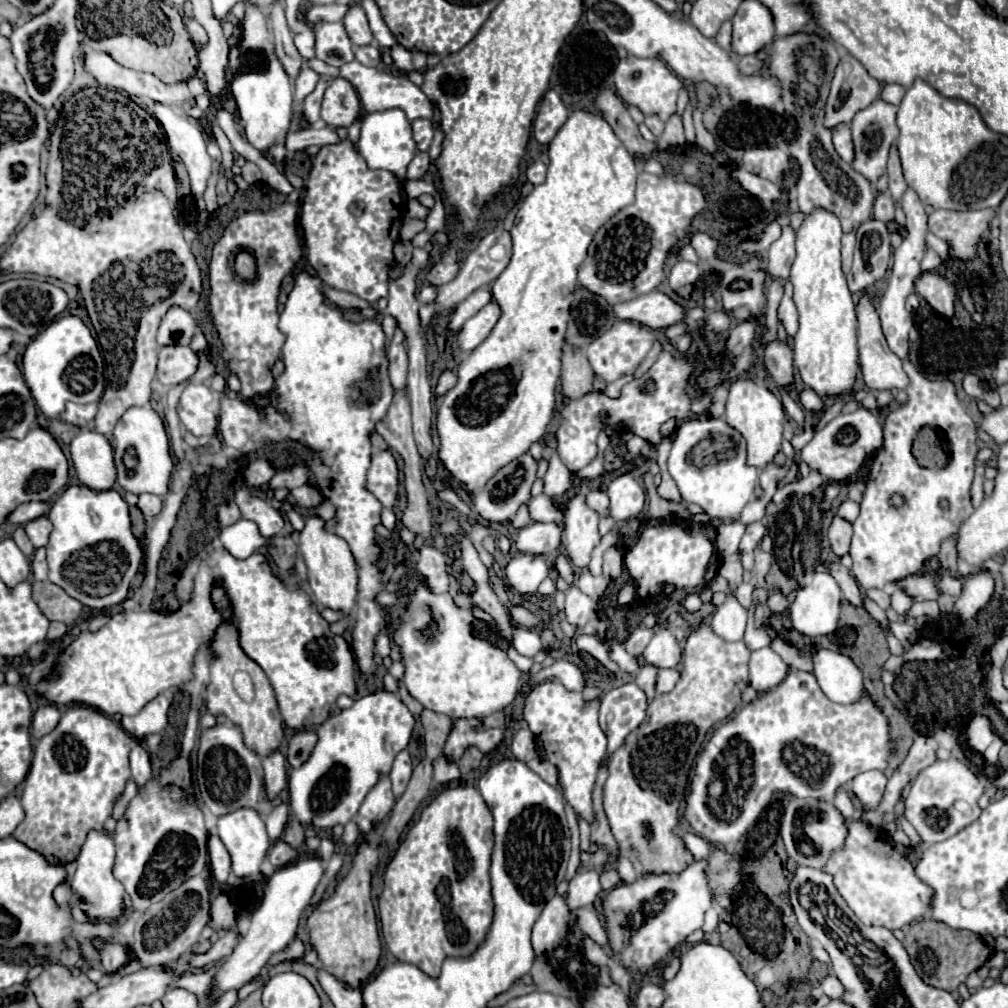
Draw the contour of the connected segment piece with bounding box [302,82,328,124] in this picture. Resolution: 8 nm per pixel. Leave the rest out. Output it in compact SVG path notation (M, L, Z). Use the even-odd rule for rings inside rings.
M318 82L316 88L302 102L302 118L310 124L320 120L320 104L322 104L322 94L324 94L326 86L328 86L326 82Z

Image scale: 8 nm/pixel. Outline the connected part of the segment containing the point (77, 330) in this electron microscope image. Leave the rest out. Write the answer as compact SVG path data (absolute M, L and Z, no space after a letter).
M76 316L56 318L26 346L22 374L37 407L48 420L60 416L66 402L98 402L104 392L104 360L90 330Z

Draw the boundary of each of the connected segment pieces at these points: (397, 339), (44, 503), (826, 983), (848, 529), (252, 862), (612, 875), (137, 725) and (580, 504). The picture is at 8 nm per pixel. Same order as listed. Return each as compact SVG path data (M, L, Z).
M394 332L388 344L388 360L390 360L390 380L394 390L406 386L406 372L408 372L408 354L404 348L404 334Z
M38 500L38 502L26 502L26 504L20 504L20 508L16 508L10 516L8 516L8 522L10 524L26 524L34 518L40 518L44 516L48 510L50 510L52 502L48 500Z
M828 974L828 976L820 982L820 990L822 990L826 996L830 996L830 998L840 998L840 992L844 992L840 980L836 980L834 974Z
M834 516L828 526L828 540L836 556L848 554L850 538L852 538L852 524L840 516Z
M240 808L236 812L230 812L222 818L218 818L218 836L224 842L226 850L230 852L232 858L232 872L240 876L244 882L260 882L262 872L260 866L268 854L270 848L270 838L266 834L264 820L258 816L258 812L252 812L250 808Z
M604 868L604 870L602 870L602 874L600 874L600 884L602 884L604 890L614 888L614 886L620 884L620 882L622 882L622 880L620 880L620 876L618 876L616 870L612 870L612 868Z
M158 694L136 716L124 716L122 726L136 740L142 740L150 734L158 734L168 724L168 706L170 700L164 694Z
M578 494L570 500L566 508L566 530L564 530L564 548L574 568L586 568L592 556L592 550L600 544L598 534L600 516L584 504L584 494Z

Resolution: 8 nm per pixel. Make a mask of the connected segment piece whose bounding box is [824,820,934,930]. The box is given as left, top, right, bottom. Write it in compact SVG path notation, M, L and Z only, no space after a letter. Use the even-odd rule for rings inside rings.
M848 820L846 846L828 860L824 872L834 876L840 896L866 926L896 930L930 914L934 892L914 874L914 866L908 860L904 846L880 840L872 828L858 820Z

